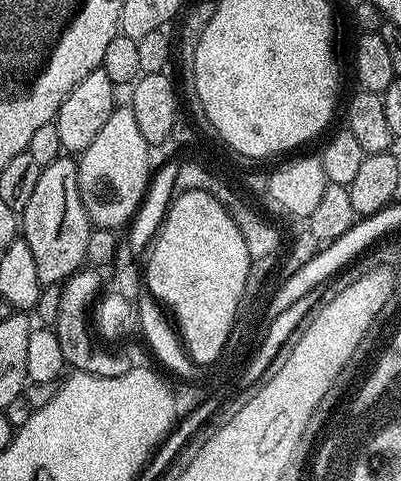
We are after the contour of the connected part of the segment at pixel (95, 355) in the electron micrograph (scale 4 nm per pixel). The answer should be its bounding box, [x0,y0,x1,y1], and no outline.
[55,264,131,378]

